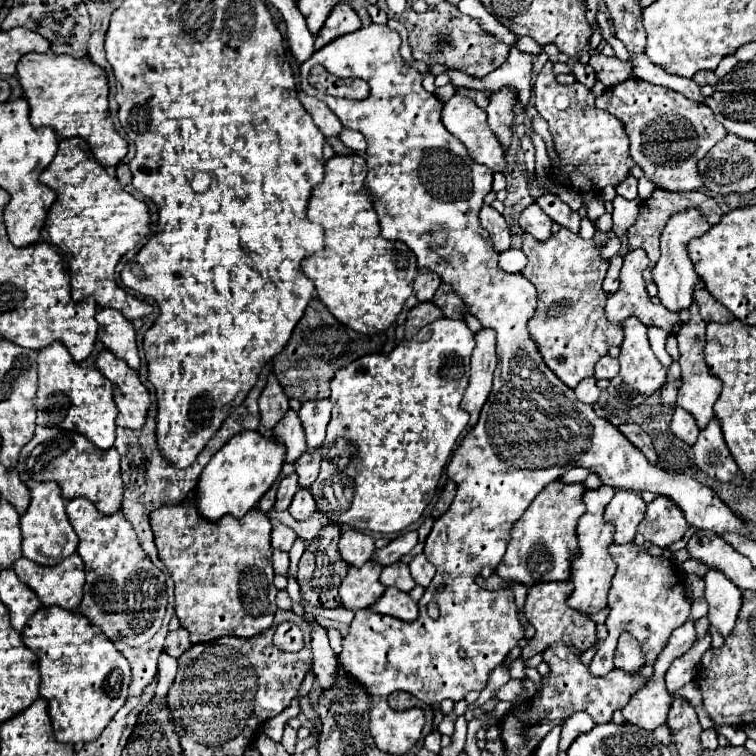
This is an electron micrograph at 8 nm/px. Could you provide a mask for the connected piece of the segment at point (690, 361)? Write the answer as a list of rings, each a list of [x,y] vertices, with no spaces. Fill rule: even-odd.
[[[695,303],[689,309],[691,313],[691,321],[687,325],[681,325],[679,333],[677,333],[677,341],[679,341],[679,353],[681,353],[681,375],[683,375],[683,385],[679,387],[679,397],[677,397],[677,405],[685,411],[689,411],[699,429],[705,429],[707,423],[713,419],[713,403],[717,401],[719,393],[721,393],[721,381],[717,377],[711,377],[707,363],[705,363],[705,355],[703,355],[703,345],[705,345],[705,321],[699,317],[699,309],[695,309]]]

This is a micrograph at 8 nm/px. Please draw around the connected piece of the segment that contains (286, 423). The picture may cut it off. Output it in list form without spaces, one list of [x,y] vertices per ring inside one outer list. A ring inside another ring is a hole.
[[[291,409],[283,417],[283,421],[279,421],[279,425],[273,429],[273,437],[285,445],[285,461],[287,463],[295,463],[307,449],[305,431],[299,421],[299,413],[295,413]]]

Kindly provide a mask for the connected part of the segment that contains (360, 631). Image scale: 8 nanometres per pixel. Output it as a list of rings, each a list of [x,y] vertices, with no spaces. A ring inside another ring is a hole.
[[[373,23],[369,27],[361,27],[359,31],[347,33],[331,41],[331,45],[315,51],[313,57],[299,67],[299,87],[307,95],[315,95],[317,99],[325,101],[329,109],[339,117],[343,127],[363,133],[369,143],[369,151],[365,151],[369,165],[367,191],[371,193],[371,197],[375,197],[381,235],[385,239],[403,241],[415,253],[419,271],[437,273],[443,283],[449,283],[453,291],[459,293],[469,313],[477,317],[483,327],[489,327],[497,333],[501,379],[493,379],[493,389],[481,409],[477,425],[465,435],[447,467],[447,477],[457,483],[457,495],[447,513],[443,513],[435,521],[425,541],[423,553],[437,567],[437,575],[419,601],[419,619],[413,623],[403,623],[395,617],[363,609],[355,613],[355,619],[349,625],[349,633],[343,639],[339,665],[347,677],[367,689],[367,695],[371,697],[369,731],[377,747],[391,755],[405,755],[417,743],[425,723],[421,709],[393,711],[387,702],[393,691],[407,691],[425,705],[437,705],[443,699],[461,701],[469,691],[483,691],[489,681],[489,673],[499,667],[509,651],[523,639],[523,625],[517,617],[513,595],[485,591],[477,583],[477,579],[485,579],[495,573],[511,539],[513,525],[519,521],[537,493],[549,483],[557,481],[569,469],[587,467],[601,479],[603,485],[615,489],[629,489],[635,493],[651,491],[653,495],[665,495],[683,511],[683,515],[695,529],[705,529],[713,533],[737,531],[745,537],[749,535],[747,525],[739,521],[739,517],[731,509],[727,509],[727,505],[717,497],[715,491],[683,473],[673,473],[651,465],[647,457],[643,457],[643,453],[639,453],[639,449],[635,449],[635,445],[631,445],[617,427],[599,417],[591,405],[577,401],[573,389],[569,389],[545,365],[527,329],[527,321],[533,317],[537,307],[537,291],[521,273],[509,275],[499,267],[499,253],[495,253],[487,231],[479,225],[477,215],[483,205],[483,197],[491,191],[493,171],[485,165],[475,165],[465,145],[445,129],[445,125],[441,123],[443,103],[433,93],[423,89],[421,73],[401,59],[399,45],[399,33],[391,31],[387,25]],[[317,63],[335,77],[365,79],[371,85],[371,97],[365,101],[349,101],[317,93],[307,83],[309,69]],[[431,601],[435,601],[439,607],[439,619],[431,619],[427,613]]]

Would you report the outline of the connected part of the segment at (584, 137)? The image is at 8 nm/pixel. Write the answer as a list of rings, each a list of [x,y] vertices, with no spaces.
[[[545,63],[543,69],[541,69],[541,73],[535,79],[533,93],[535,93],[535,109],[549,123],[549,131],[553,135],[555,153],[561,159],[557,173],[551,173],[551,177],[557,183],[561,183],[565,187],[573,187],[579,193],[599,193],[607,185],[617,187],[619,183],[623,183],[631,175],[631,169],[637,163],[633,161],[633,157],[629,153],[629,137],[627,137],[627,131],[625,131],[623,123],[617,117],[613,117],[611,113],[597,109],[595,103],[593,103],[595,97],[593,97],[593,93],[585,85],[581,85],[577,81],[571,83],[571,85],[557,83],[551,65]]]

